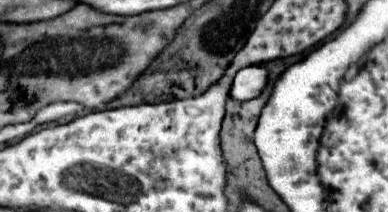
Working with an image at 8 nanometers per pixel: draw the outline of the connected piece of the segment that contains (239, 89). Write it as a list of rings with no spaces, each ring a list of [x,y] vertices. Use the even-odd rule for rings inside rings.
[[[258,64],[246,66],[238,70],[238,74],[234,76],[230,96],[236,100],[252,100],[264,90],[266,84],[268,84],[268,70],[264,66]]]

